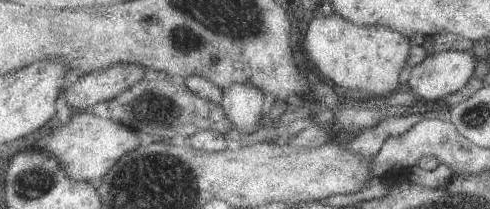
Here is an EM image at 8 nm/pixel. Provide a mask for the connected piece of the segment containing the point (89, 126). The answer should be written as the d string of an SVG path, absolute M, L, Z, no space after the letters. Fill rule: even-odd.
M103 110L76 112L68 124L55 123L50 134L51 139L44 149L61 161L65 173L75 181L99 183L107 169L111 169L125 153L139 147L137 131L133 131L133 127L127 127L125 123L115 121Z

